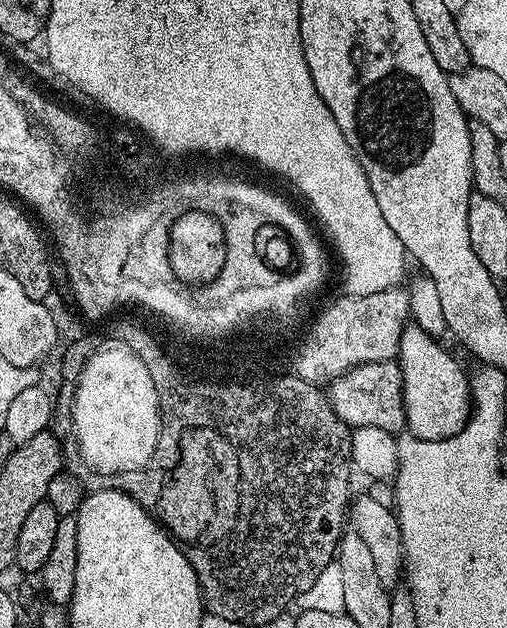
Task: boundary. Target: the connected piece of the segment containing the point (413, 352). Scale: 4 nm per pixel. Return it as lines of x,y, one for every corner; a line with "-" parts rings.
409,323
401,331
397,348
396,360
403,375
405,429
420,441
442,441
463,431
471,412
468,378
457,367
452,355
439,344
427,331

